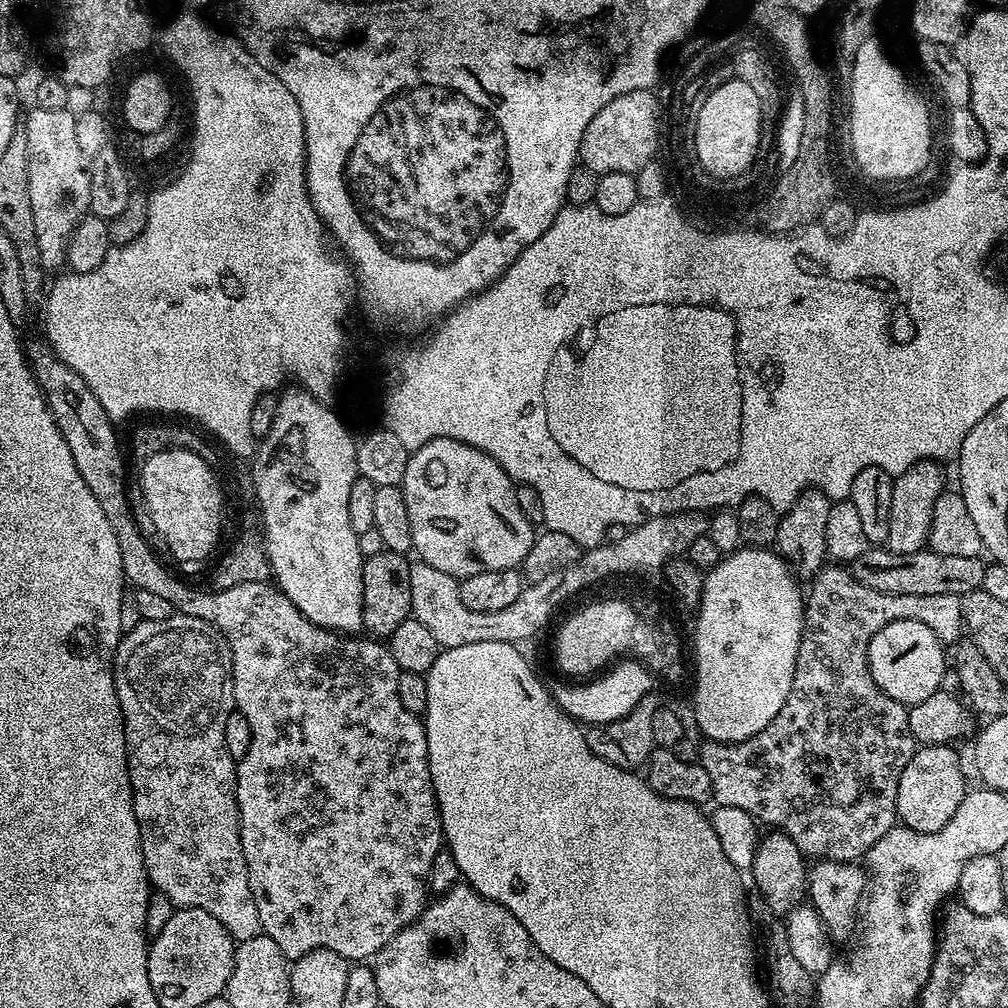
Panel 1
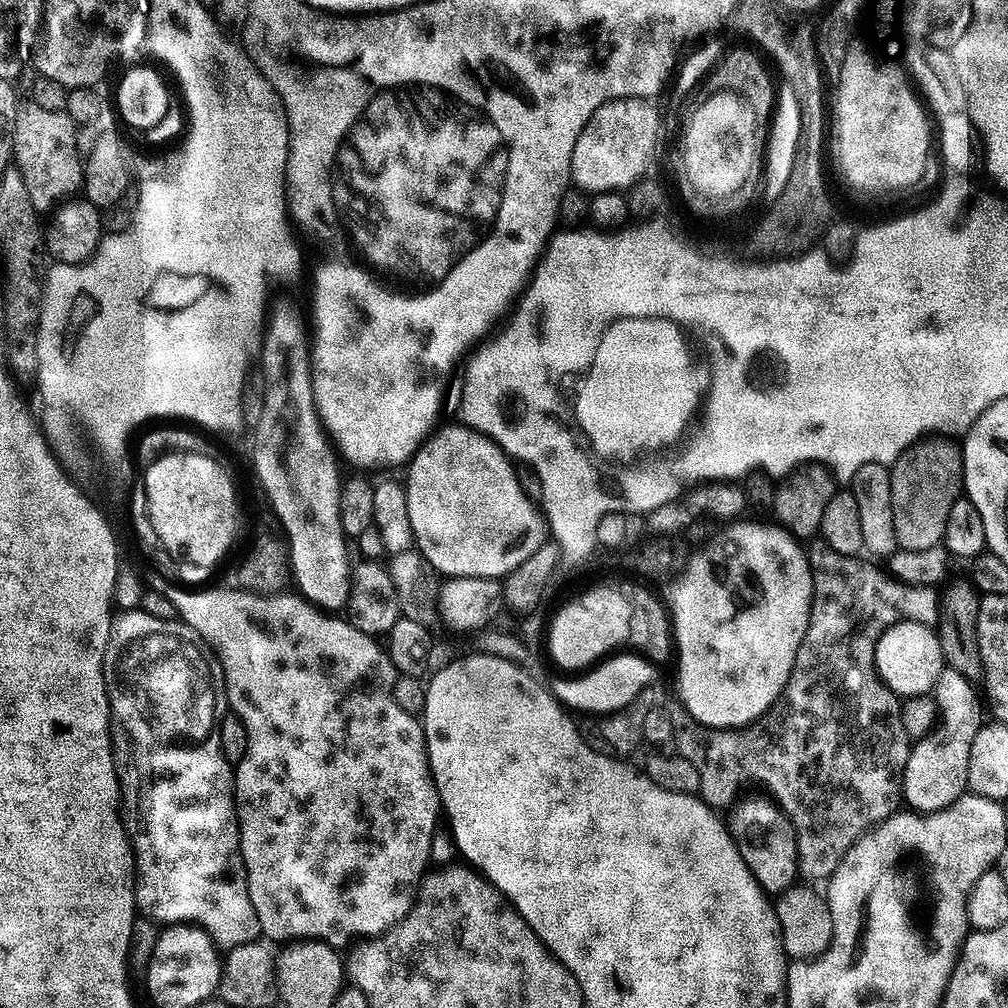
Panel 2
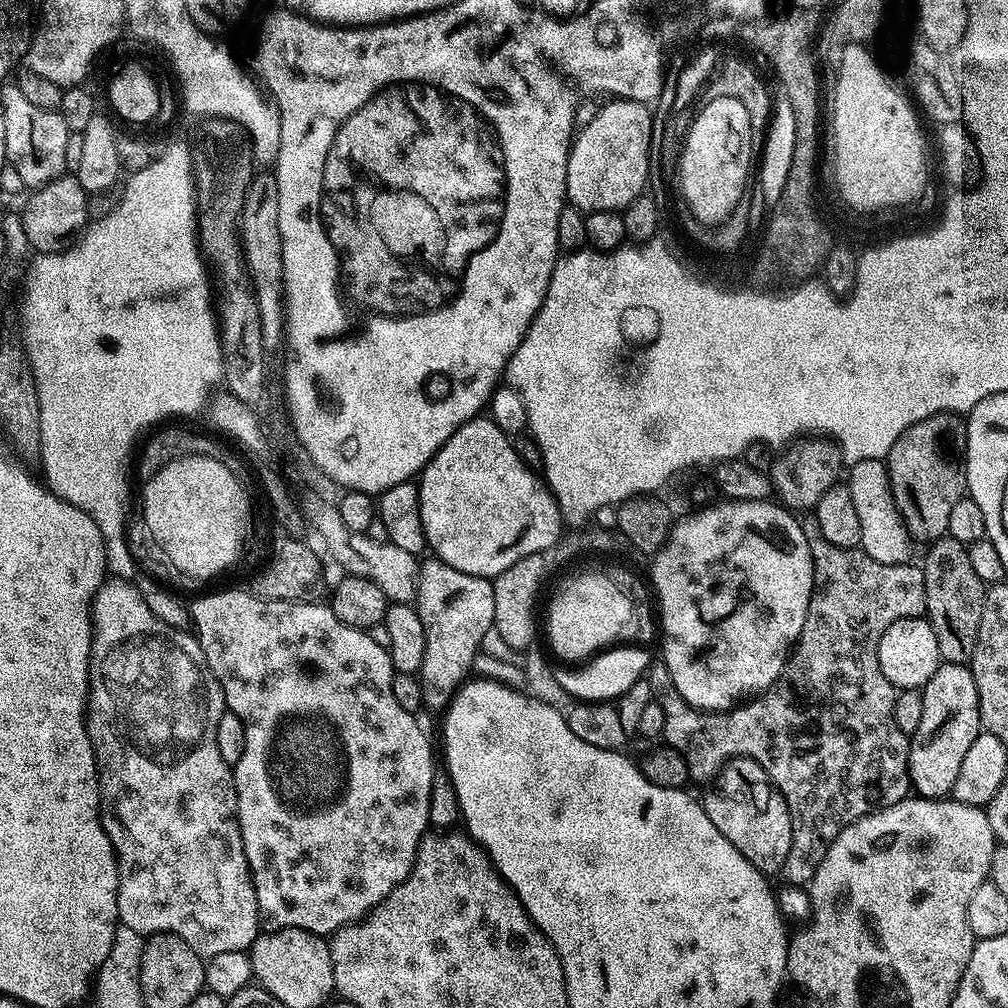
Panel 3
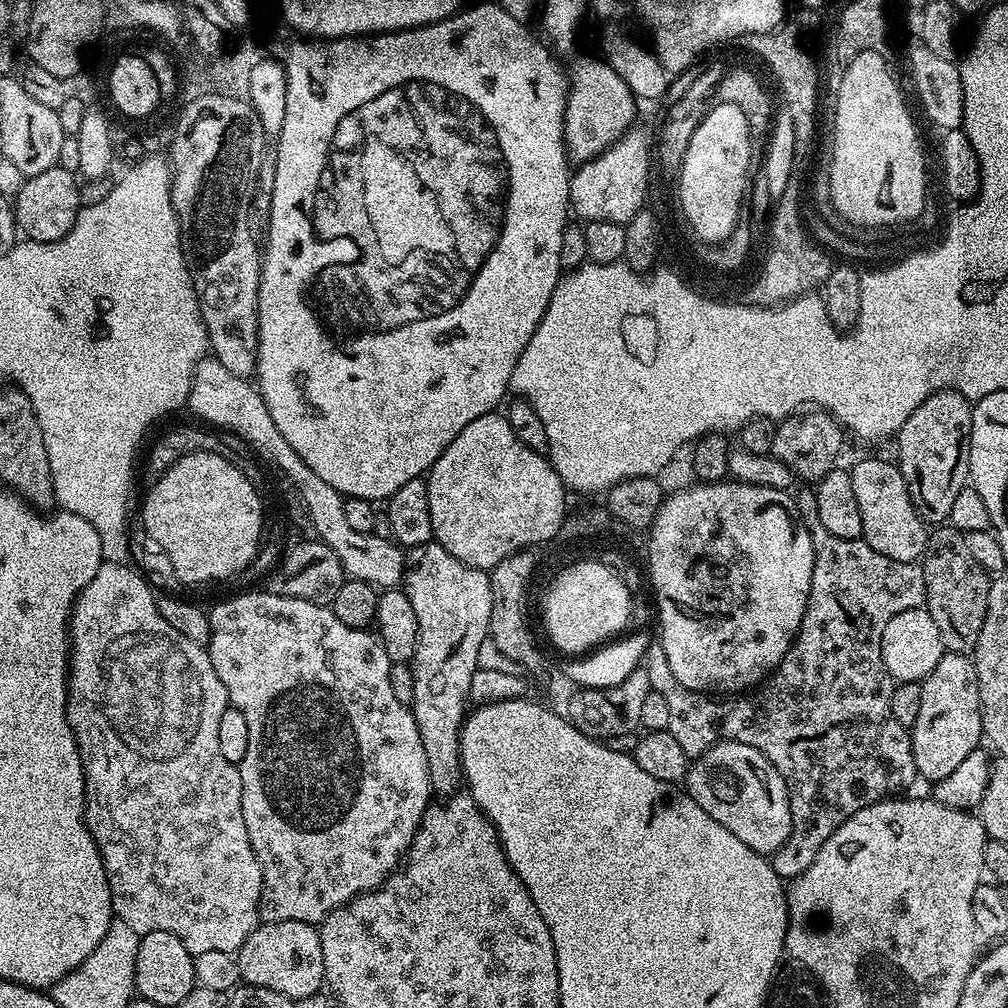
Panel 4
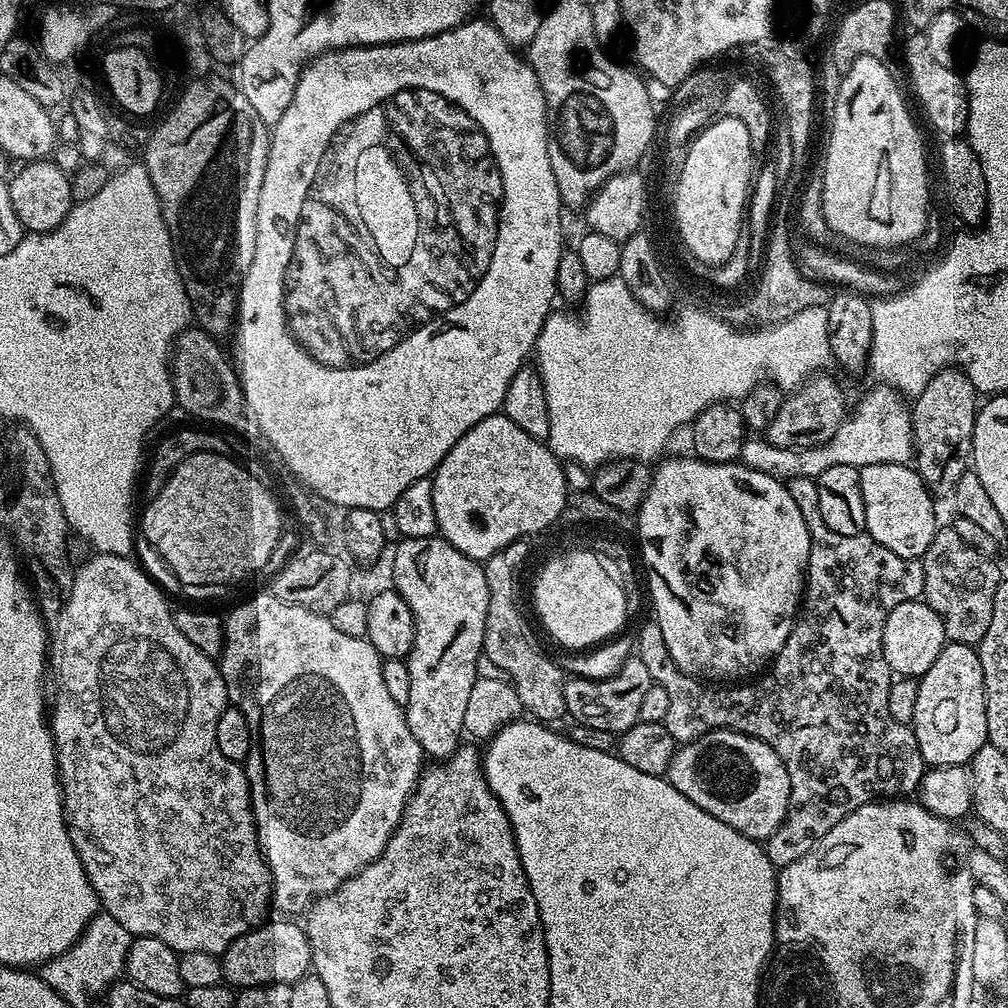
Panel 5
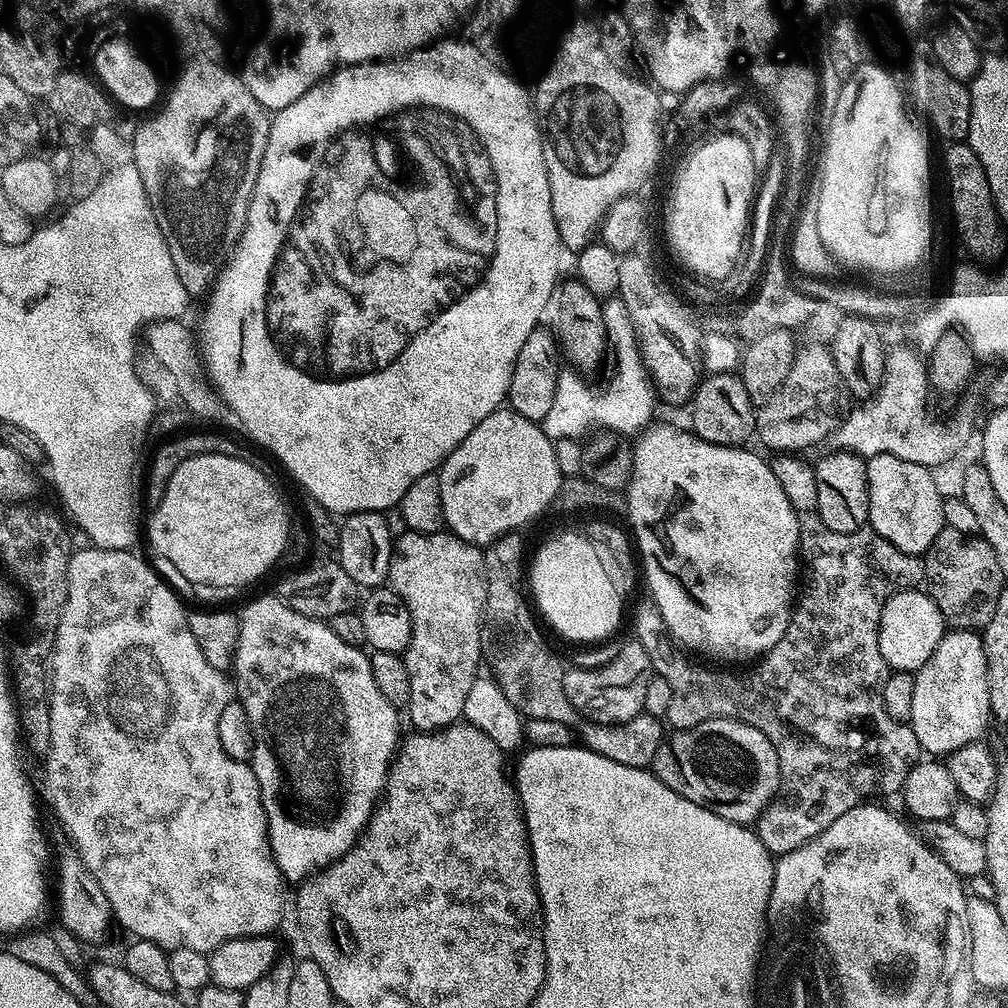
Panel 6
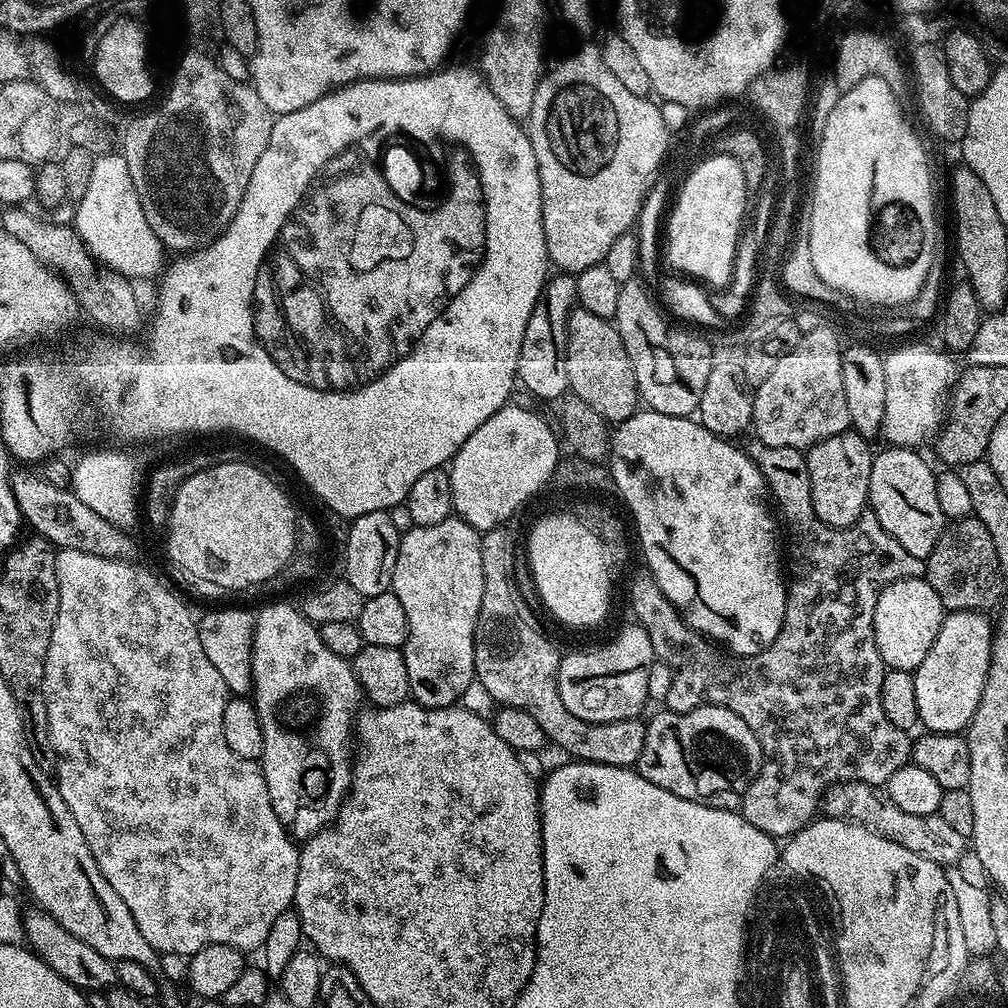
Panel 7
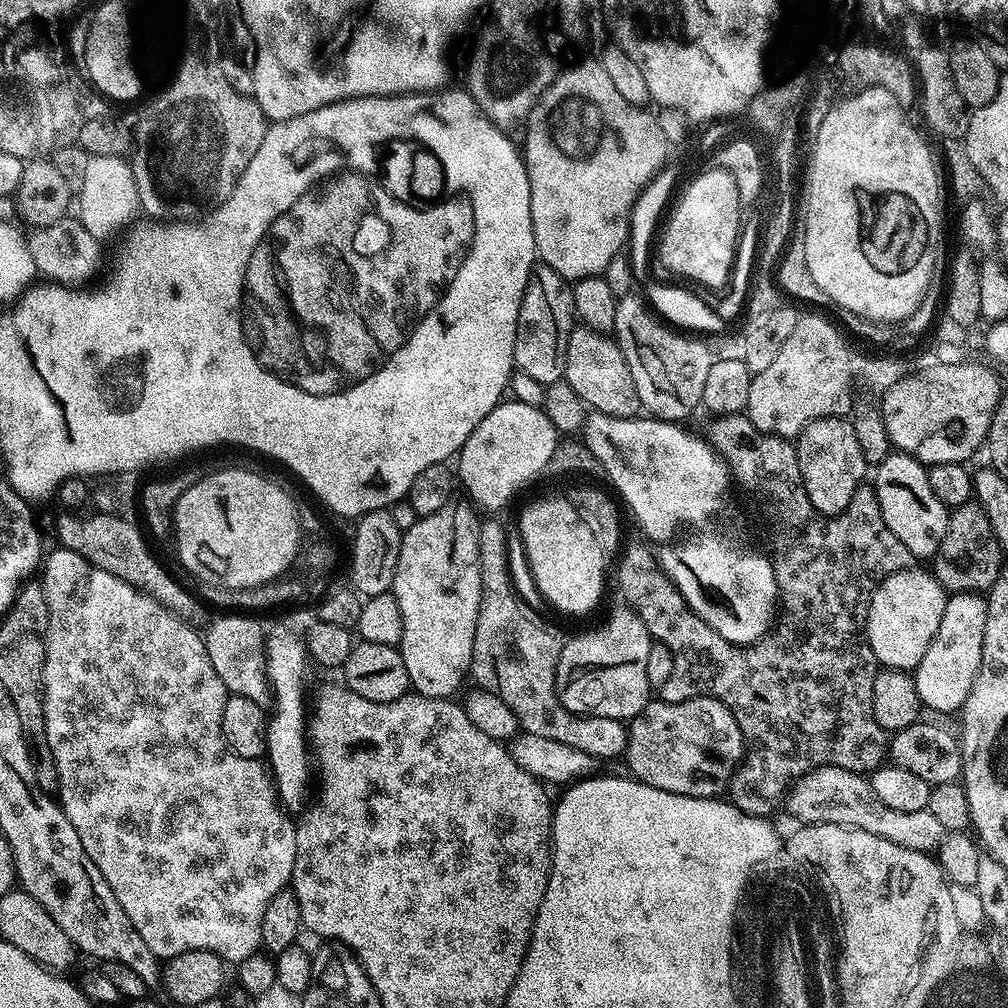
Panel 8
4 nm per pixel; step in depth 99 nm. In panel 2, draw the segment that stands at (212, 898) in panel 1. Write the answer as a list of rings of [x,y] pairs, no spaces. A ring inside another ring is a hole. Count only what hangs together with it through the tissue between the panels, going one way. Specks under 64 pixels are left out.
[[[124,610],[112,621],[110,638],[104,651],[104,681],[108,695],[108,715],[112,733],[112,758],[116,767],[116,778],[120,784],[120,811],[128,843],[132,845],[134,861],[134,893],[141,917],[149,916],[160,926],[170,924],[193,924],[208,933],[217,949],[229,950],[255,941],[261,935],[258,914],[248,893],[248,875],[240,853],[240,821],[236,815],[234,791],[234,768],[220,749],[220,723],[229,711],[228,696],[224,693],[224,673],[215,663],[209,649],[205,647],[194,629],[179,619],[154,618],[143,610]]]

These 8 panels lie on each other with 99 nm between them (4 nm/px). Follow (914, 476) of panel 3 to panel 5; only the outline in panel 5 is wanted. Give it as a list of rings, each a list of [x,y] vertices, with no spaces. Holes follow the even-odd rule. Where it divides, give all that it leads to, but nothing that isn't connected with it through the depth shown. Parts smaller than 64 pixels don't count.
[[[959,367],[944,368],[915,397],[911,405],[912,447],[914,449],[914,467],[924,480],[929,492],[951,493],[958,478],[969,471],[972,454],[972,435],[978,411],[978,393],[970,382],[967,371]]]

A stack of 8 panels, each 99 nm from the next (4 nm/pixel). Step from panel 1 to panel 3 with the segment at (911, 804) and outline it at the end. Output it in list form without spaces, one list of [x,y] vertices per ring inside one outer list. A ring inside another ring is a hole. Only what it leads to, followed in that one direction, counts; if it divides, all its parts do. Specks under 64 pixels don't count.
[[[941,663],[922,689],[922,722],[908,745],[908,778],[920,798],[944,798],[958,782],[958,770],[982,731],[978,690],[968,664]]]

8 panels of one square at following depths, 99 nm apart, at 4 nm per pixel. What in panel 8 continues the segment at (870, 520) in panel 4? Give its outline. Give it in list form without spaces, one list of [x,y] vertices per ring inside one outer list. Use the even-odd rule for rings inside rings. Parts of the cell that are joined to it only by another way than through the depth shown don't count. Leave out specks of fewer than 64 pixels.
[[[896,450],[879,464],[875,472],[874,487],[878,506],[894,538],[898,538],[898,542],[910,550],[913,558],[935,556],[938,546],[942,546],[942,534],[946,534],[949,509],[934,495],[934,490],[930,490],[928,468],[913,456]]]

